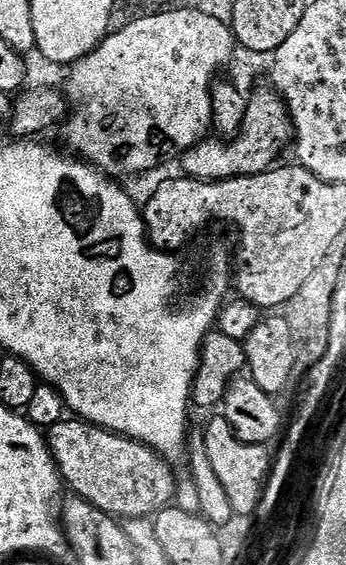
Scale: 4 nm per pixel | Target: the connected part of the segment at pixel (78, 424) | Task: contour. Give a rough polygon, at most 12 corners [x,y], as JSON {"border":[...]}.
{"border":[[65,417],[47,442],[64,486],[118,521],[174,502],[172,466]]}

